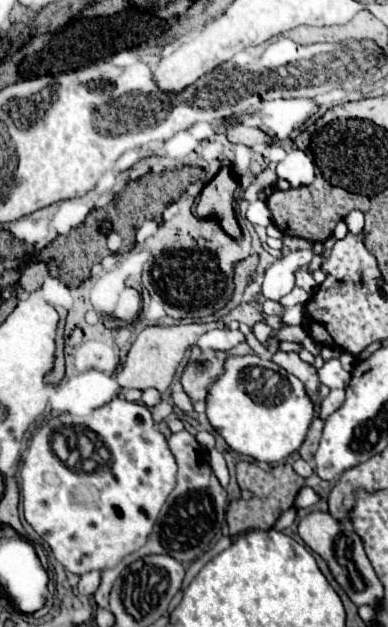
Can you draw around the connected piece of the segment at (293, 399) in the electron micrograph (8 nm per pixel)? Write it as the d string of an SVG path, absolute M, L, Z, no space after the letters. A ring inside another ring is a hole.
M232 355L224 361L224 373L206 391L206 417L232 451L256 461L278 463L302 445L314 419L314 405L306 397L302 381L270 359L258 355ZM244 379L258 379L262 397L258 393L254 399L248 393Z

